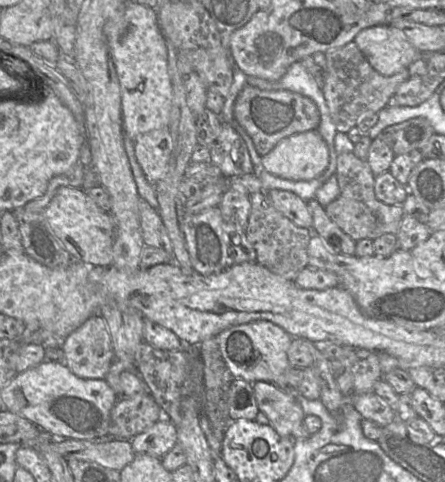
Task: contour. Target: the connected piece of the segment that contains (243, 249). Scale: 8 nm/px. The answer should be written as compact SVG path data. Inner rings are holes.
M217 207L196 215L185 214L182 232L191 265L196 273L208 276L220 273L234 265L256 262L256 252L244 232L237 232L228 225Z

